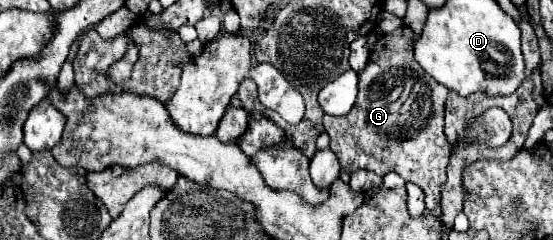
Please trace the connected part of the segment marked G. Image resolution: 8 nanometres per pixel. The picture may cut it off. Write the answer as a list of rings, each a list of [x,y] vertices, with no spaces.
[[[401,26],[399,30],[391,34],[383,34],[377,40],[367,66],[359,72],[359,94],[357,94],[355,106],[345,116],[339,116],[339,118],[325,116],[323,128],[327,130],[331,138],[329,148],[337,154],[343,170],[351,174],[359,168],[365,168],[365,170],[375,172],[377,176],[385,176],[387,172],[397,172],[403,180],[421,186],[421,190],[425,192],[425,206],[427,210],[433,210],[439,206],[441,186],[447,180],[445,166],[451,154],[451,146],[445,142],[445,134],[443,134],[443,112],[445,112],[445,100],[447,100],[449,90],[441,86],[439,82],[435,82],[415,62],[411,36],[413,36],[411,28]]]

